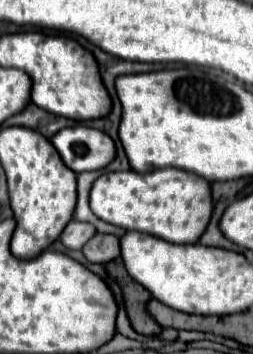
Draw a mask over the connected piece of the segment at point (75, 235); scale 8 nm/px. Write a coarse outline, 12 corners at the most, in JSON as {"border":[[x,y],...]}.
{"border":[[70,221],[60,235],[68,249],[82,249],[94,227]]}

